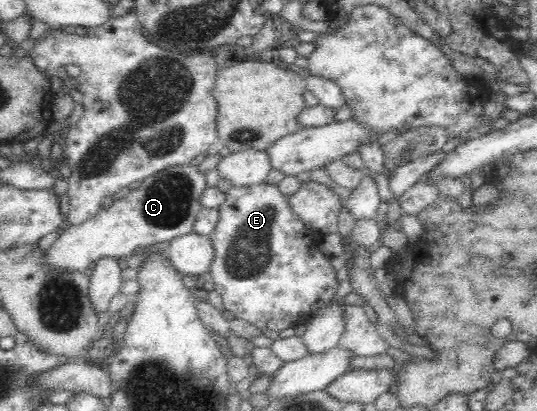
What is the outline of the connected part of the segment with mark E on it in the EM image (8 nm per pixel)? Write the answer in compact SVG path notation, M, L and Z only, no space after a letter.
M279 185L233 186L210 237L216 257L208 272L223 299L225 313L263 331L306 325L335 300L342 285L332 257L320 250L322 235L306 225Z

